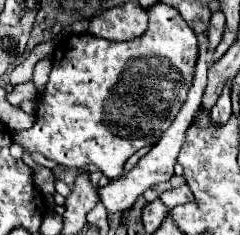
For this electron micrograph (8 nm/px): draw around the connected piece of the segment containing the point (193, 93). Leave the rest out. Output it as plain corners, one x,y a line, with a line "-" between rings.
208,30
200,36
198,60
196,60
196,70
194,70
192,86
190,86
190,90
188,90
188,98
186,98
186,102
182,104
180,112
176,114
176,120
172,120
168,132
164,132
164,136
150,148
150,152
148,152
144,158
140,158
140,162
138,162
126,176
120,176
120,178
116,178
116,180
110,180
106,186
102,186
102,188
98,190
100,202
104,204
104,208
106,208
108,214
116,214
116,212
128,210
128,208
136,202
136,198
138,198
146,188
150,188
150,186
154,186
154,184
160,184
160,182
166,182
166,180
174,174
174,164
178,162
176,158
178,158
178,152
180,152
180,148
182,148
182,144
184,144
184,136
186,136
186,132
188,132
188,128
190,128
190,124
192,124
192,120
194,120
194,114
196,114
198,108
200,108
200,100
202,100
202,96
204,96
204,84
206,84
206,72
208,72
206,54
208,54

